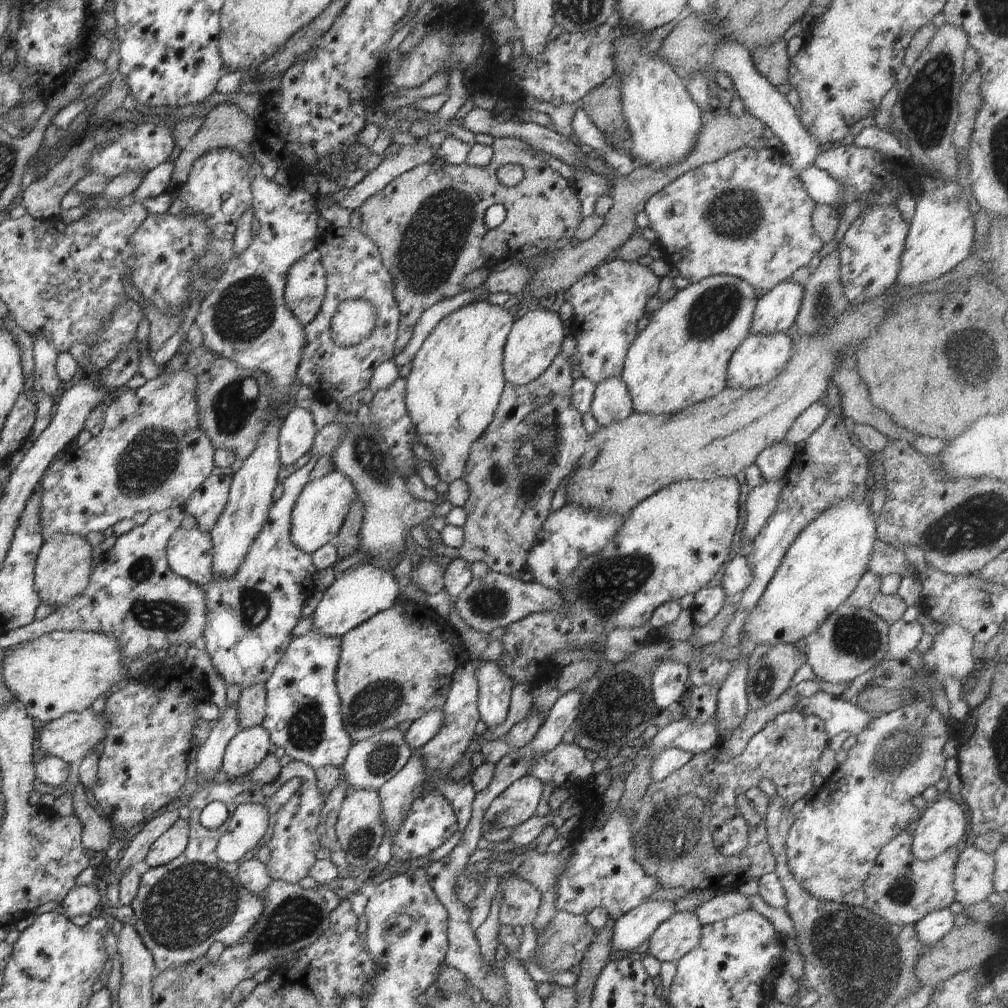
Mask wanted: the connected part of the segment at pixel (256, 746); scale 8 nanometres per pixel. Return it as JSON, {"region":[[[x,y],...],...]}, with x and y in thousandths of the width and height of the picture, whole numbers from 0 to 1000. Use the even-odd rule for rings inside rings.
{"region":[[[261,720],[239,724],[224,742],[220,763],[228,772],[247,770],[268,748],[268,728]]]}

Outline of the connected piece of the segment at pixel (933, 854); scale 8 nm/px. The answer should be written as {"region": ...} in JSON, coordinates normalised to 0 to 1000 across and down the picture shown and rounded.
{"region":[[[936,789],[927,794],[927,798],[918,804],[914,804],[912,813],[906,817],[905,824],[905,847],[914,854],[929,851],[942,840],[948,840],[957,827],[961,824],[961,815],[958,808],[952,801],[953,795],[943,789]]]}

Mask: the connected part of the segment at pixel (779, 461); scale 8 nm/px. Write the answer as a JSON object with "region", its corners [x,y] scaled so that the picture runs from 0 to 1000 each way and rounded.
{"region":[[[780,437],[760,444],[750,454],[749,460],[760,476],[778,476],[790,452],[790,441],[780,440]]]}

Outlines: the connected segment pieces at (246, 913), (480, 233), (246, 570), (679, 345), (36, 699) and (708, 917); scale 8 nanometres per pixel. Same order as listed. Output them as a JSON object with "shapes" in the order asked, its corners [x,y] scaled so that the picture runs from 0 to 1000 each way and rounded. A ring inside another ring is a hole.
{"shapes":[[[[292,772],[282,778],[274,789],[260,789],[260,782],[246,776],[225,775],[216,777],[214,773],[204,775],[200,781],[188,789],[185,801],[188,804],[188,835],[178,851],[168,857],[149,861],[139,871],[135,891],[131,893],[133,919],[145,941],[151,946],[156,964],[163,964],[171,958],[189,956],[204,948],[212,935],[220,935],[222,939],[238,937],[262,903],[260,888],[249,887],[235,873],[238,855],[222,856],[214,849],[214,839],[226,816],[216,822],[206,823],[198,817],[198,806],[212,795],[220,796],[227,806],[227,811],[241,797],[255,797],[264,800],[266,812],[274,812],[278,800],[298,785],[300,774]]],[[[494,137],[490,139],[488,158],[480,167],[456,163],[442,163],[430,156],[426,161],[411,165],[406,171],[389,179],[378,190],[365,196],[354,209],[359,215],[357,230],[365,234],[375,246],[377,258],[391,278],[394,306],[397,310],[395,335],[391,341],[391,351],[403,344],[409,335],[411,323],[419,311],[429,303],[458,291],[458,278],[464,272],[482,264],[482,260],[492,256],[504,256],[520,242],[530,242],[534,238],[552,238],[552,243],[563,241],[570,235],[571,228],[578,220],[576,200],[572,188],[552,169],[540,163],[538,155],[528,145],[514,137]],[[504,163],[514,163],[520,167],[521,177],[512,186],[499,185],[493,177],[494,167]],[[498,202],[502,207],[502,218],[493,226],[486,227],[480,221],[481,211],[489,203]]],[[[310,452],[304,462],[290,468],[281,477],[280,494],[270,500],[264,520],[250,538],[250,543],[242,552],[238,563],[232,567],[232,571],[212,573],[202,581],[205,595],[204,621],[199,630],[199,641],[206,647],[212,664],[222,673],[221,677],[226,681],[236,679],[240,685],[244,685],[252,679],[263,679],[266,676],[276,655],[282,650],[284,643],[292,633],[290,626],[299,614],[300,603],[314,585],[313,574],[315,566],[312,563],[310,552],[298,546],[294,540],[290,540],[288,524],[290,506],[294,502],[300,486],[309,478],[308,468],[315,456],[315,452]]],[[[702,274],[673,288],[667,298],[644,314],[643,323],[629,335],[621,351],[616,375],[623,383],[629,408],[667,412],[714,391],[720,384],[722,359],[743,331],[750,304],[750,288],[730,274]]],[[[81,625],[55,626],[4,645],[2,675],[12,687],[13,692],[26,702],[28,710],[33,714],[48,717],[65,708],[89,703],[99,689],[107,687],[113,679],[125,675],[128,667],[121,661],[122,654],[119,637],[113,631],[101,627],[81,627]]],[[[728,883],[710,888],[701,895],[691,898],[688,907],[693,911],[697,918],[727,910],[728,908],[740,905],[745,902],[745,893]]]]}

